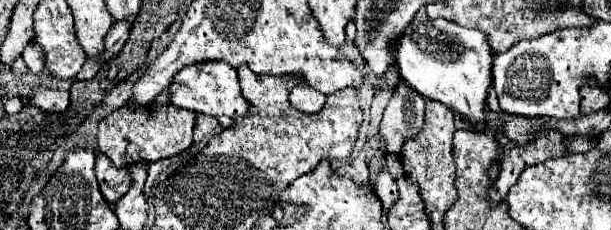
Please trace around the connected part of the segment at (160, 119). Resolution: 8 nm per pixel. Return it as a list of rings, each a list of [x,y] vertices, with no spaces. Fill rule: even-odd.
[[[148,104],[144,108],[122,108],[108,114],[98,126],[98,152],[106,154],[114,166],[126,166],[130,162],[152,164],[182,154],[192,146],[196,114],[180,110],[174,104]]]

